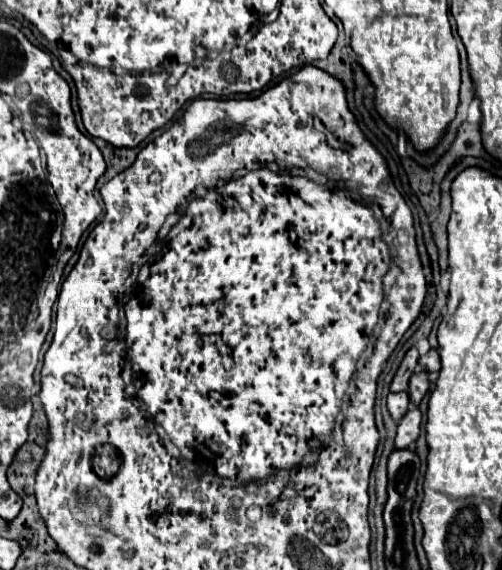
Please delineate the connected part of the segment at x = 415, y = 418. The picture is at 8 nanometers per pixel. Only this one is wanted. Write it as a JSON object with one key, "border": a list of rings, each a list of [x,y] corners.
{"border":[[[409,407],[405,417],[399,421],[395,449],[407,449],[419,437],[419,425],[421,425],[421,411],[417,407]]]}

